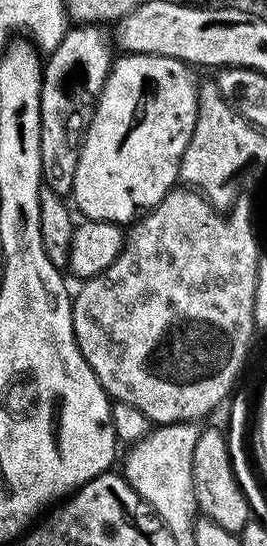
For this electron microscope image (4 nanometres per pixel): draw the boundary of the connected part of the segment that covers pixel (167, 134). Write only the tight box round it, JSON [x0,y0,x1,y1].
[71,54,199,226]

